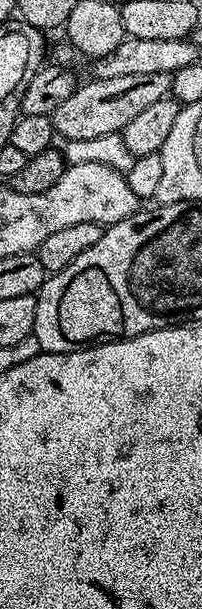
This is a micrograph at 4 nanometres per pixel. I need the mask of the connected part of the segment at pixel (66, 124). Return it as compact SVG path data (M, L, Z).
M164 72L133 76L112 76L111 78L91 77L90 82L83 81L55 108L52 115L54 133L66 142L94 140L96 137L109 134L121 135L122 129L140 112L145 112L156 100L170 94L171 75Z

